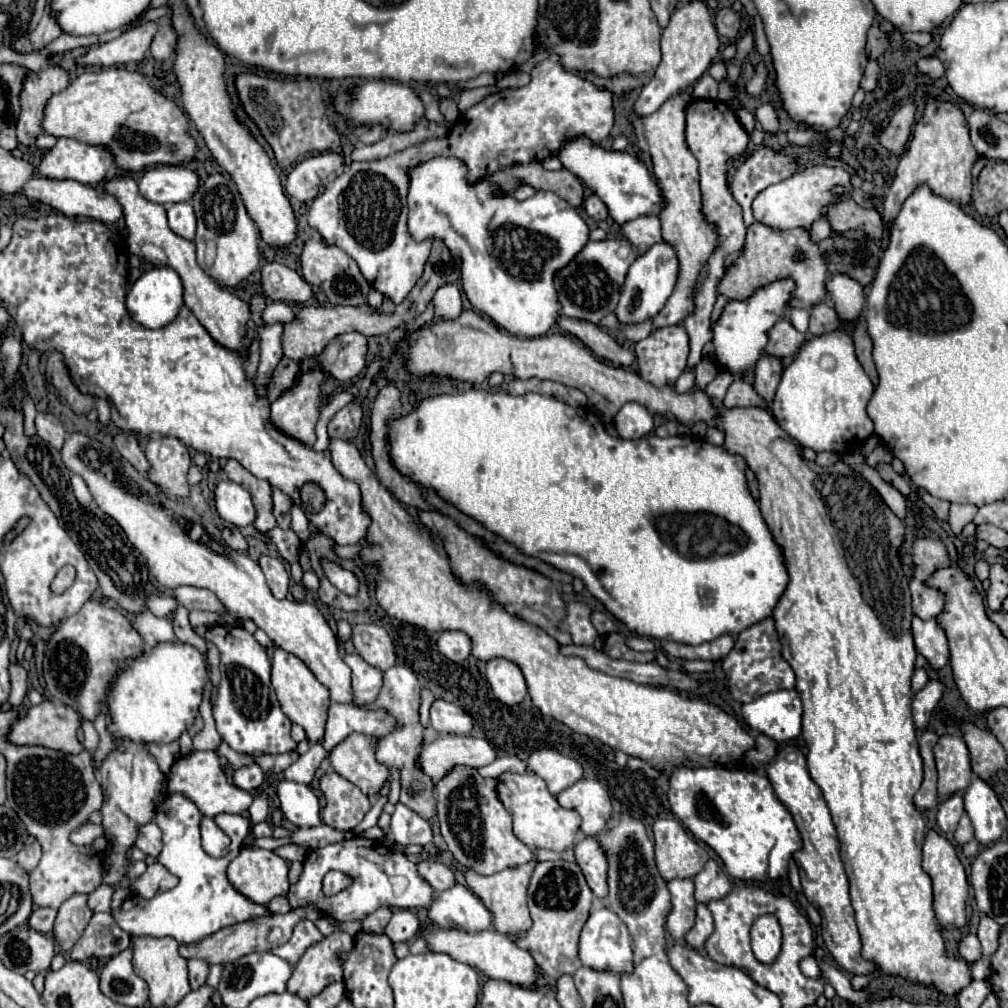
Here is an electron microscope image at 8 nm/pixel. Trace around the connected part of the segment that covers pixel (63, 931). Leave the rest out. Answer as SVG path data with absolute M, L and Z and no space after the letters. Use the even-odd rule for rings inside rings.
M73 895L59 907L53 937L61 951L71 951L71 947L77 943L91 917L93 911L87 907L87 895Z

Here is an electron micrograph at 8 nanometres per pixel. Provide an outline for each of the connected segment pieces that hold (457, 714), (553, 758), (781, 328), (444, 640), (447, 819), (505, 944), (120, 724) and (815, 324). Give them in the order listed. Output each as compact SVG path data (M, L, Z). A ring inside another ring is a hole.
M435 699L431 703L431 709L429 709L429 723L435 731L439 733L467 733L471 731L471 717L461 709L457 707L455 703L449 703L445 699Z
M553 749L533 751L527 765L531 773L539 775L547 783L553 795L561 793L563 789L567 789L583 777L583 767L575 759L565 757Z
M781 319L769 331L769 343L765 347L765 353L775 357L791 357L799 351L803 341L805 341L805 335L799 333L787 319Z
M443 631L437 639L437 647L453 663L461 663L471 655L471 639L463 631Z
M453 767L437 781L437 819L441 835L461 867L471 867L483 875L535 859L533 851L513 835L511 815L495 791L497 783L499 779L495 777L481 777L475 767Z
M427 929L425 931L429 951L449 953L453 959L477 967L481 973L493 979L505 979L519 985L531 985L535 981L535 961L533 957L519 949L511 939L499 935L497 931L481 931L481 933L465 933L459 929Z
M161 643L139 655L111 685L107 697L111 735L117 739L129 737L137 743L169 743L179 739L199 711L205 681L205 661L201 653L187 643Z
M823 301L815 307L811 307L811 319L809 319L809 333L815 337L815 335L821 335L821 333L827 333L827 331L833 331L837 329L837 313L835 309L829 305L829 301Z

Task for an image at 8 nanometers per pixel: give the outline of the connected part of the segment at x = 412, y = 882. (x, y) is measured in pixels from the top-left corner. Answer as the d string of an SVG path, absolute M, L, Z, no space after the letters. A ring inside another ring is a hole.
M351 837L339 843L331 843L327 847L315 849L307 853L303 863L303 871L297 883L291 885L287 899L293 907L303 907L313 903L325 915L331 915L339 921L361 919L373 913L379 905L389 905L393 909L427 909L435 899L435 889L417 873L417 865L411 863L405 855L389 851L379 841L371 841L365 837ZM327 871L343 871L357 873L355 883L335 895L323 893L323 877Z

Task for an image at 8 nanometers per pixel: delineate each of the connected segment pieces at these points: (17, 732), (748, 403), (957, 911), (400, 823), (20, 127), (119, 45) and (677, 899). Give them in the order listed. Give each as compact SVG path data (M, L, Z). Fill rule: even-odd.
M45 699L41 705L35 705L27 711L23 719L19 719L9 733L9 741L15 745L43 745L49 749L57 749L69 755L79 755L83 751L83 743L77 739L77 731L81 727L79 713L65 703L55 699Z
M735 377L735 381L729 385L723 403L725 407L769 407L769 403L759 399L759 393L753 389L753 385L739 377Z
M931 829L925 835L925 845L923 845L923 869L929 873L933 881L933 907L937 913L937 921L945 927L963 927L965 925L965 899L969 893L969 883L967 883L967 873L963 863L959 861L955 845L945 839L939 831Z
M397 803L391 815L391 835L399 845L429 845L433 841L431 825L403 803Z
M49 65L43 71L27 71L21 93L19 93L19 117L17 117L17 139L21 145L31 145L35 135L41 131L41 119L47 99L69 85L69 75L59 65Z
M155 21L135 27L131 31L125 31L123 35L119 35L109 43L91 47L87 55L79 59L79 63L89 67L91 65L111 67L115 63L139 63L147 55L151 39L155 37L155 31L159 31L159 25Z
M673 879L667 883L671 893L671 909L667 913L667 931L673 939L683 939L695 923L695 897L691 879Z

